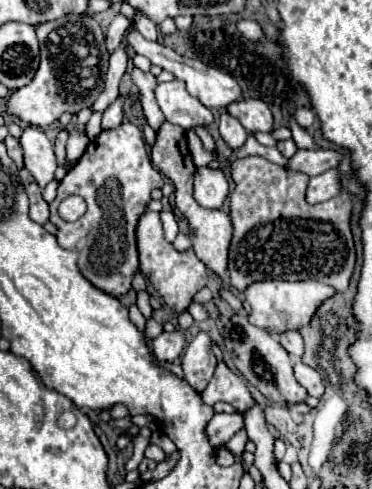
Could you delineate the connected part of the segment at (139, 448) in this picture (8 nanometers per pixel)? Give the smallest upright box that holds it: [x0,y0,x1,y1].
[126,426,152,468]

